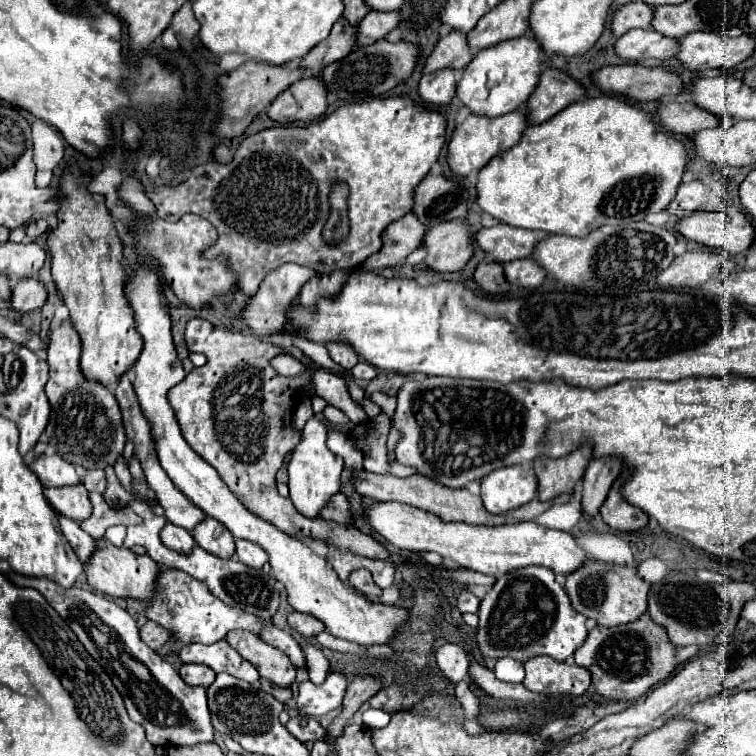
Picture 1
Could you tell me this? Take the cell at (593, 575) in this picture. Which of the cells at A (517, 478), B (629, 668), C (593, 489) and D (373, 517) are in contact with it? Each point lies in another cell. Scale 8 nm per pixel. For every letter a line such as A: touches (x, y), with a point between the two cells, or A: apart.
A: apart
B: touches (621, 624)
C: apart
D: touches (577, 568)

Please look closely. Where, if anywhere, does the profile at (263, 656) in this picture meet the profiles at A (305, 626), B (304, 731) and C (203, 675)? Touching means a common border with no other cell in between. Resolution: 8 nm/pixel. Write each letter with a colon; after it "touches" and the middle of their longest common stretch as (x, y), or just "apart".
A: apart
B: apart
C: apart

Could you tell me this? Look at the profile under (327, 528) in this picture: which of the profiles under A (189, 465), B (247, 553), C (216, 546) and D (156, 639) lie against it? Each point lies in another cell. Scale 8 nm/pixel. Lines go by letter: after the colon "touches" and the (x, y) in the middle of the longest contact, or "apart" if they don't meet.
A: touches (217, 471)
B: apart
C: apart
D: apart

